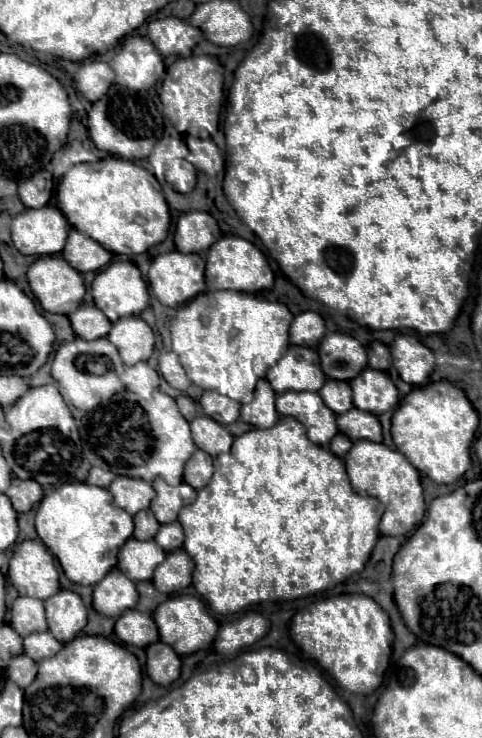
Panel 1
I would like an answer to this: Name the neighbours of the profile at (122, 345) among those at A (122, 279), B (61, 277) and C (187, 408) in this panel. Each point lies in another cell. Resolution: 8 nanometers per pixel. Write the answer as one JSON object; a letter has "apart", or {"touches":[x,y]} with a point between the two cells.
{"A":{"touches":[125,316]},"B":"apart","C":"apart"}

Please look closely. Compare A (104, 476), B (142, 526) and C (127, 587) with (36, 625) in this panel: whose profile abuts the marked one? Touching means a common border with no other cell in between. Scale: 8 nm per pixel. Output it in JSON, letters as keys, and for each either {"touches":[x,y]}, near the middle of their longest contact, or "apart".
{"A":"apart","B":"apart","C":"apart"}

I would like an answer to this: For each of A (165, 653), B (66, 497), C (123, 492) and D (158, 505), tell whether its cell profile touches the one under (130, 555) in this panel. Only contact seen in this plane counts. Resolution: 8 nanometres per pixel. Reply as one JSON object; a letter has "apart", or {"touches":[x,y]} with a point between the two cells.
{"A":"apart","B":{"touches":[120,548]},"C":"apart","D":"apart"}

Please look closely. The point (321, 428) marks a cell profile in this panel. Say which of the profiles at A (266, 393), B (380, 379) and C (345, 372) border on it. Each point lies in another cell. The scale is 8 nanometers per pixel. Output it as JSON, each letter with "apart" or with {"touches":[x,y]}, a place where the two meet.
{"A":{"touches":[275,406]},"B":"apart","C":"apart"}

